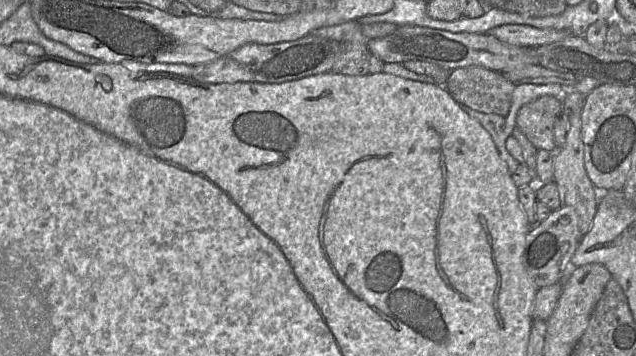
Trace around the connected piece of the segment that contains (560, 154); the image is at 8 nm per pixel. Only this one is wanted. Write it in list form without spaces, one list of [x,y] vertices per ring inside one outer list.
[[[573,113],[569,116],[569,129],[565,144],[554,153],[554,175],[553,181],[561,190],[563,205],[575,209],[579,217],[579,230],[584,236],[590,229],[599,203],[597,188],[590,181],[584,166],[584,147],[581,139],[581,114]]]

